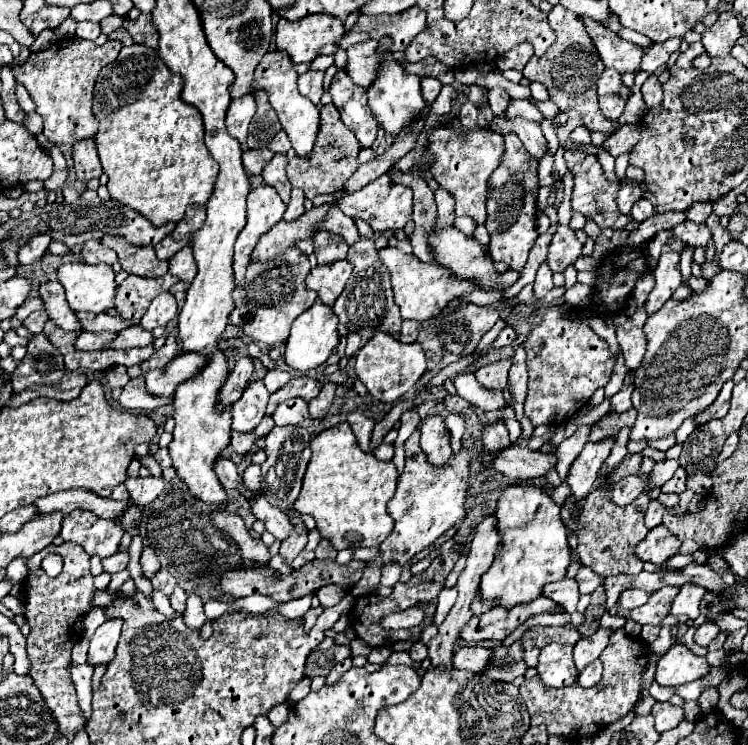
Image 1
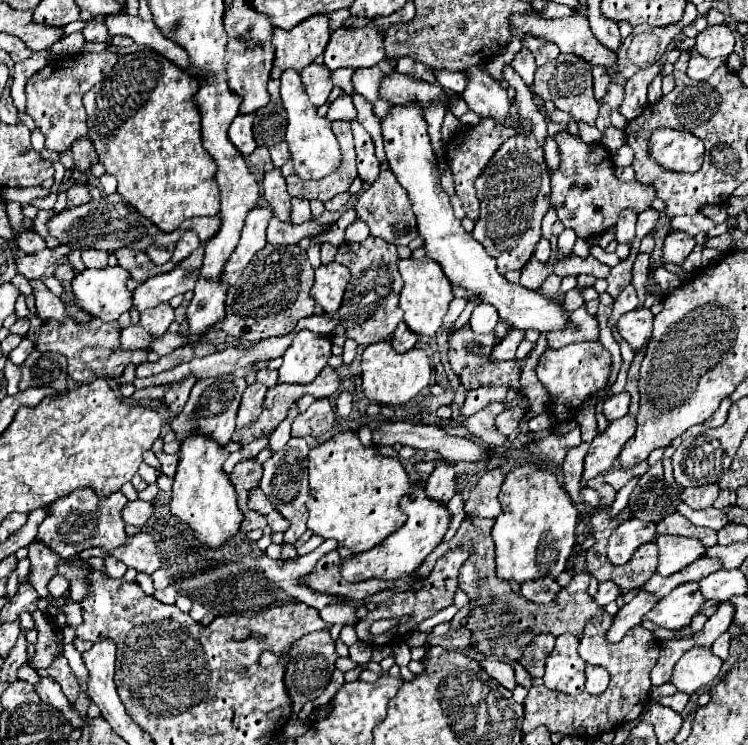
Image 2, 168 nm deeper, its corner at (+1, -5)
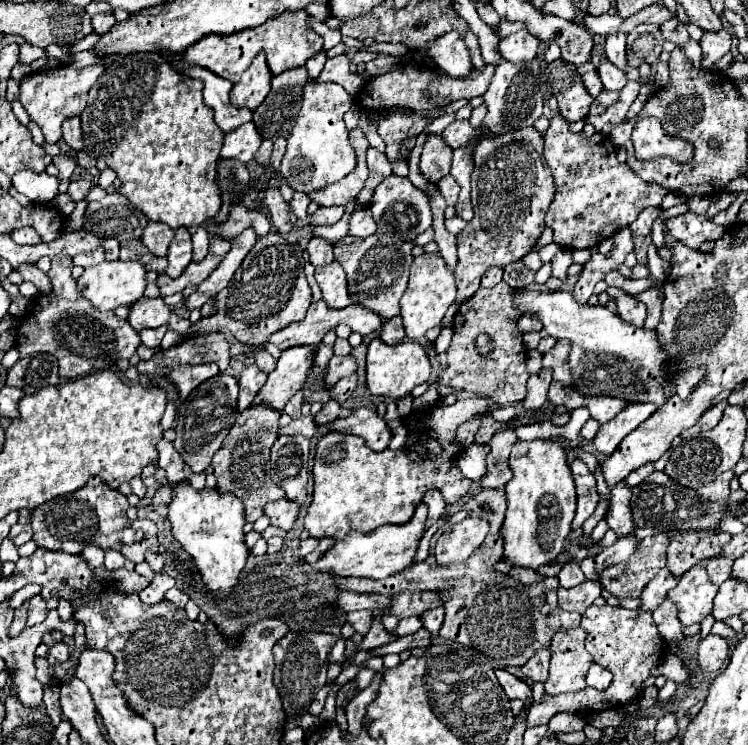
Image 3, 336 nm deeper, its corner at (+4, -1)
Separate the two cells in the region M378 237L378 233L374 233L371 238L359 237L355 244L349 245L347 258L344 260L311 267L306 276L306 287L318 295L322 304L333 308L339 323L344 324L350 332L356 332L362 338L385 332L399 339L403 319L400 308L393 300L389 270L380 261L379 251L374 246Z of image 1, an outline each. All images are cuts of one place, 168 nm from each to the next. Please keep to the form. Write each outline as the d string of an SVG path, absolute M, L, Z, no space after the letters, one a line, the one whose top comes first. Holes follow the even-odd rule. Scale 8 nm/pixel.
M374 233L371 238L359 237L355 244L349 245L345 260L352 264L353 271L347 281L347 286L336 299L333 311L340 324L344 324L350 332L360 334L362 338L370 338L376 333L385 332L399 339L403 319L400 308L393 300L389 270L380 261L379 251L374 246L374 241L378 237L378 233Z
M345 259L330 264L316 264L306 276L306 287L318 295L318 300L322 304L333 308L336 299L347 286L352 271L352 264Z

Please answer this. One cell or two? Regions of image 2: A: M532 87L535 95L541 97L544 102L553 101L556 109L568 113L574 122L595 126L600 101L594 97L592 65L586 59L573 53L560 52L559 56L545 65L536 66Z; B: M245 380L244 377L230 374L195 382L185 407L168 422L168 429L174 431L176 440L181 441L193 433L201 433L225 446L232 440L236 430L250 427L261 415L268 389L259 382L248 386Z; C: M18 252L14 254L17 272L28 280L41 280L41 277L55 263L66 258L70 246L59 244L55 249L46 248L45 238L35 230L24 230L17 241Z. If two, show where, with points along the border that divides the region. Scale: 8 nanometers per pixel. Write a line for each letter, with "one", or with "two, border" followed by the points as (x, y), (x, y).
A: one
B: two, border (248, 386), (242, 393), (238, 405), (235, 418), (236, 429)
C: two, border (46, 248), (34, 254), (26, 254), (20, 249), (18, 250)

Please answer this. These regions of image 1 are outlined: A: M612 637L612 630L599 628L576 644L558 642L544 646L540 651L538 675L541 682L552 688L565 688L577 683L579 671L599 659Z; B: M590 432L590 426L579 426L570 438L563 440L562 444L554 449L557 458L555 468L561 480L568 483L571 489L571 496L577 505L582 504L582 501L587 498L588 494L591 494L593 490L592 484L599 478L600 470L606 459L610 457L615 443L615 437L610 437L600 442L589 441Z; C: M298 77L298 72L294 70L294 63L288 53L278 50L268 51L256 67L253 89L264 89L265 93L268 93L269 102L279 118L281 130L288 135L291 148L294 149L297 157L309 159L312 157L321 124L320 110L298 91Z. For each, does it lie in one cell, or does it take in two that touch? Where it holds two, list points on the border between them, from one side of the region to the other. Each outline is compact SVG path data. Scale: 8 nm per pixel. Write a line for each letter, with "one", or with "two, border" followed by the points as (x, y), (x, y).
A: two, border (575, 644), (572, 656), (575, 667), (579, 670)
B: two, border (588, 440), (569, 467), (565, 480)
C: one

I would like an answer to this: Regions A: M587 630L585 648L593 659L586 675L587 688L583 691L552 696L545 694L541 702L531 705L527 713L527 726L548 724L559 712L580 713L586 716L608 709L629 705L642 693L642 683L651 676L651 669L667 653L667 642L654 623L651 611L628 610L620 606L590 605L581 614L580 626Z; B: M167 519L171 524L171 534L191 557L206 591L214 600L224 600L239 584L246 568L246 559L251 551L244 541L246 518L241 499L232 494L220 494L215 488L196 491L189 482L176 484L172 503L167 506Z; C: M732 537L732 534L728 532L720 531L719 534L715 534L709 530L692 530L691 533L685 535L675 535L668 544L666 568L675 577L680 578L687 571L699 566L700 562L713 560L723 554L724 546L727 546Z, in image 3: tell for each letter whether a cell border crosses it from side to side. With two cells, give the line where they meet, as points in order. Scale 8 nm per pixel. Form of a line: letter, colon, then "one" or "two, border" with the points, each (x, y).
A: two, border (593, 662), (601, 665), (612, 677), (604, 690), (587, 688)
B: one
C: one

